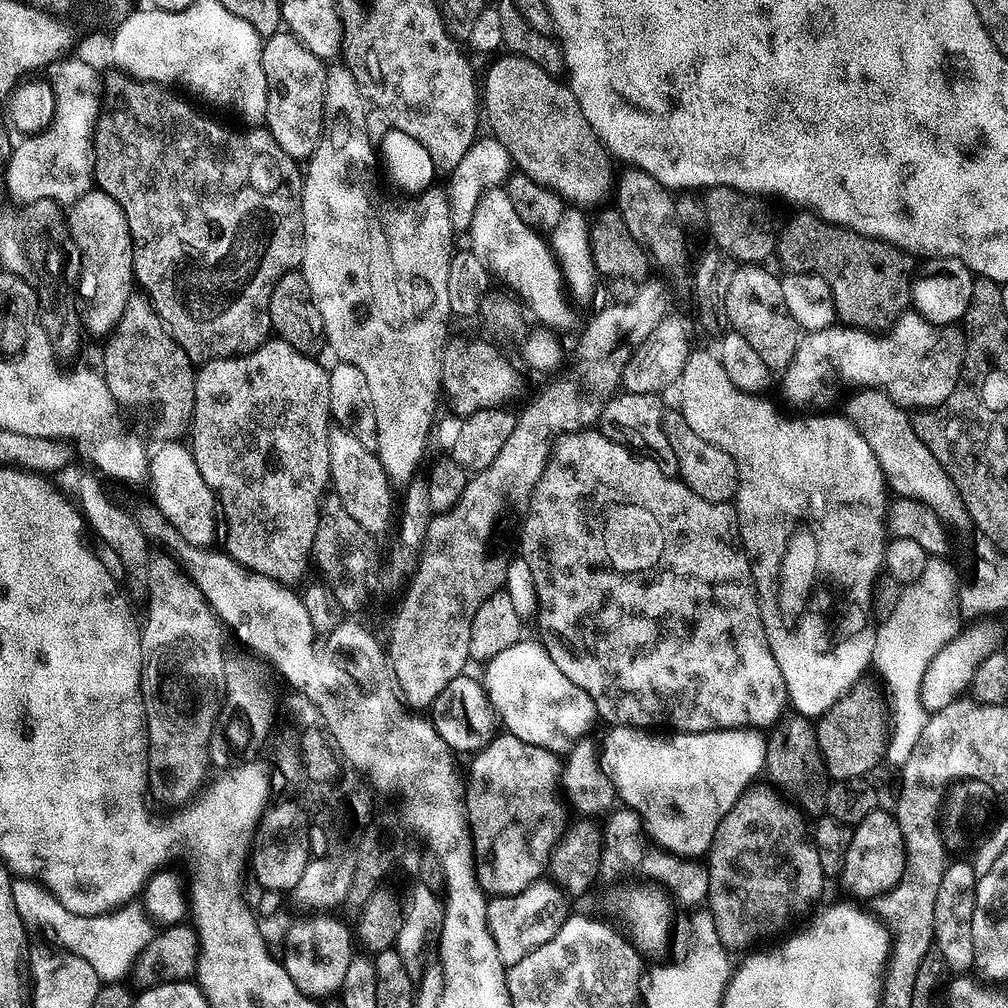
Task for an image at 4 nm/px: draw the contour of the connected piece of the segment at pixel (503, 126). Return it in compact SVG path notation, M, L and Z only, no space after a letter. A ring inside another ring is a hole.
M504 54L485 76L483 73L482 112L488 115L491 135L506 148L523 175L545 184L569 205L596 206L615 189L614 160L582 114L571 87L558 81L532 60ZM536 124L544 124L544 128L536 128Z

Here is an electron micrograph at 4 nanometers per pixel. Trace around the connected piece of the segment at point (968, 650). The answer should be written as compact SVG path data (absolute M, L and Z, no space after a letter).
M981 618L971 621L934 656L922 676L919 691L922 706L930 714L944 709L950 702L959 699L971 687L973 676L982 662L1001 649L1004 630L997 620L999 619Z

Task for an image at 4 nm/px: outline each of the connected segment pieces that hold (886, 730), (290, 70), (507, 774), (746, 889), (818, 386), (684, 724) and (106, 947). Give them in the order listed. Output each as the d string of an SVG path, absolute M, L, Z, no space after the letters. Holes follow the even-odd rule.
M855 684L815 721L815 725L820 753L833 781L867 777L872 774L868 772L885 763L890 741L890 704L885 693L880 693L874 685Z
M289 30L275 32L264 40L263 66L268 79L268 91L274 97L274 114L269 115L266 127L273 138L278 142L286 154L293 156L297 162L307 161L316 152L320 145L320 137L326 131L324 119L324 96L328 93L329 69L325 61L316 57L306 45L301 42L295 33Z
M507 734L493 736L485 748L471 757L468 776L466 772L464 811L468 813L472 849L476 852L476 877L489 897L518 894L541 879L549 867L552 852L569 823L569 809L562 799L562 760L558 757L556 752Z
M753 783L738 798L738 802L730 806L722 822L718 822L712 846L706 853L709 874L706 910L714 920L718 938L729 950L751 949L756 946L751 944L756 944L759 940L768 940L771 936L783 937L795 920L802 919L804 915L807 917L817 907L815 904L819 902L826 883L822 862L818 862L818 850L810 850L810 846L800 840L800 834L796 836L796 830L792 830L790 820L796 806L775 787L760 783Z
M905 310L905 311L901 312L900 315L897 316L895 321L894 321L894 327L896 327L896 336L878 336L878 335L882 335L882 334L877 334L875 331L872 331L872 330L865 330L863 328L854 328L854 327L851 327L851 326L833 326L833 327L830 327L830 328L823 328L822 330L818 330L817 332L807 333L807 335L805 335L803 337L803 339L801 339L801 342L798 345L798 347L796 347L796 353L794 354L794 358L790 362L790 366L788 368L784 369L784 371L782 373L782 379L784 379L784 396L785 396L786 399L789 400L790 403L793 404L794 407L796 407L796 408L793 408L793 409L796 409L796 410L824 410L824 409L827 409L827 408L824 408L824 407L826 407L827 404L834 403L835 400L836 400L836 367L838 367L839 364L841 364L842 367L848 368L848 367L851 366L852 360L860 360L860 359L864 359L864 360L860 360L856 364L856 380L857 380L858 383L860 383L860 386L863 386L865 389L883 390L883 391L887 392L888 396L896 404L899 404L900 407L905 409L905 410L927 410L929 408L939 408L941 404L944 404L945 401L948 400L950 394L953 393L953 390L956 388L956 385L959 383L960 374L961 374L961 371L963 369L964 350L965 350L965 347L966 347L966 337L965 337L963 331L961 331L961 329L959 327L956 327L956 326L953 326L953 325L950 325L950 324L932 324L929 320L925 320L924 317L921 316L920 313L915 311L915 310Z
M598 430L561 435L551 445L544 472L540 481L530 489L530 496L532 513L520 528L519 555L530 566L530 574L534 574L534 586L540 599L538 624L548 631L542 636L542 643L550 658L557 663L558 670L562 670L574 686L582 686L582 690L590 694L596 703L597 717L605 720L605 725L649 730L663 726L678 732L717 732L720 728L768 730L785 715L784 708L789 707L786 682L782 678L782 670L778 670L778 662L774 662L770 642L762 626L752 561L740 540L740 523L731 503L715 504L706 498L698 498L698 494L694 494L683 480L662 474L653 460L641 458L618 442L610 442L610 438Z
M19 877L12 884L15 905L27 925L37 919L42 925L50 926L63 949L86 959L95 973L104 982L123 979L131 969L138 953L152 940L154 926L147 913L135 903L128 903L102 915L78 915L64 906L43 884L32 878ZM124 975L124 977L122 977Z

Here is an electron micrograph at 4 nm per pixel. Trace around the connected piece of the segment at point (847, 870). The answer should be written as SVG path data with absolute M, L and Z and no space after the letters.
M877 810L866 814L860 824L852 828L850 850L846 850L846 862L838 877L848 887L852 896L861 896L871 901L883 896L902 878L902 870L906 862L906 850L902 842L902 830L898 830L898 822L891 811Z

